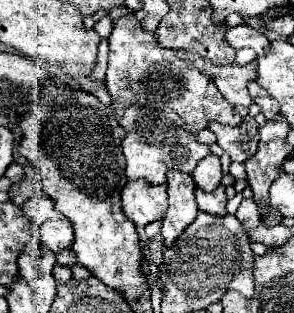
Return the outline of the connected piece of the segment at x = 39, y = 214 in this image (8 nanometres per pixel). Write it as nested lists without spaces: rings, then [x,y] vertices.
[[[35,194],[23,204],[23,216],[29,218],[33,226],[39,226],[47,220],[57,220],[64,218],[53,206],[53,200],[47,194]]]

